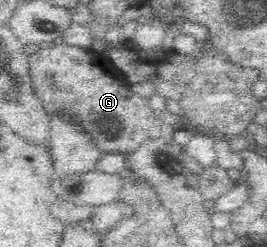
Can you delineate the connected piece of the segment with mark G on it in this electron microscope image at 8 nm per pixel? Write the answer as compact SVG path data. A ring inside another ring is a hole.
M61 41L48 42L29 57L29 71L33 71L33 83L37 83L37 95L41 95L43 103L51 105L67 105L79 118L85 132L93 138L93 142L104 153L121 152L130 154L139 149L149 138L157 138L161 133L164 120L151 109L149 99L130 90L130 82L126 75L119 71L104 51L75 47Z

